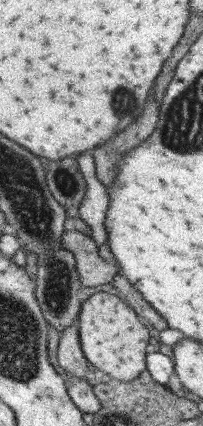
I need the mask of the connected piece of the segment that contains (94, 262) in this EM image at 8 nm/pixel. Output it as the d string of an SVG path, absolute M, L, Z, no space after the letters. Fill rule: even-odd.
M63 231L60 238L61 248L72 252L75 260L75 272L80 287L103 286L112 282L118 267L112 262L105 262L100 257L99 247L89 236L79 231Z

